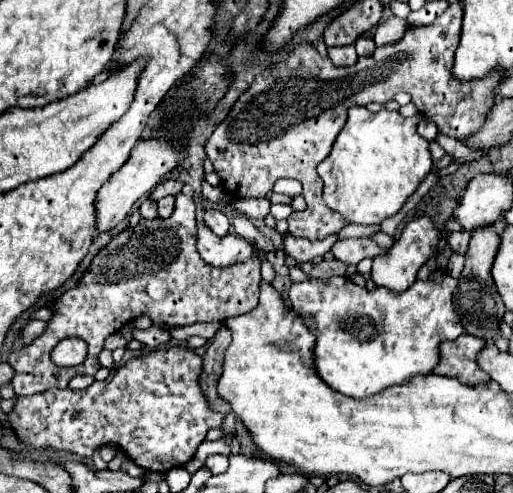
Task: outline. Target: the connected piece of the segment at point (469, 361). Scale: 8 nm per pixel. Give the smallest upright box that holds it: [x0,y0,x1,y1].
[434,334,490,386]

